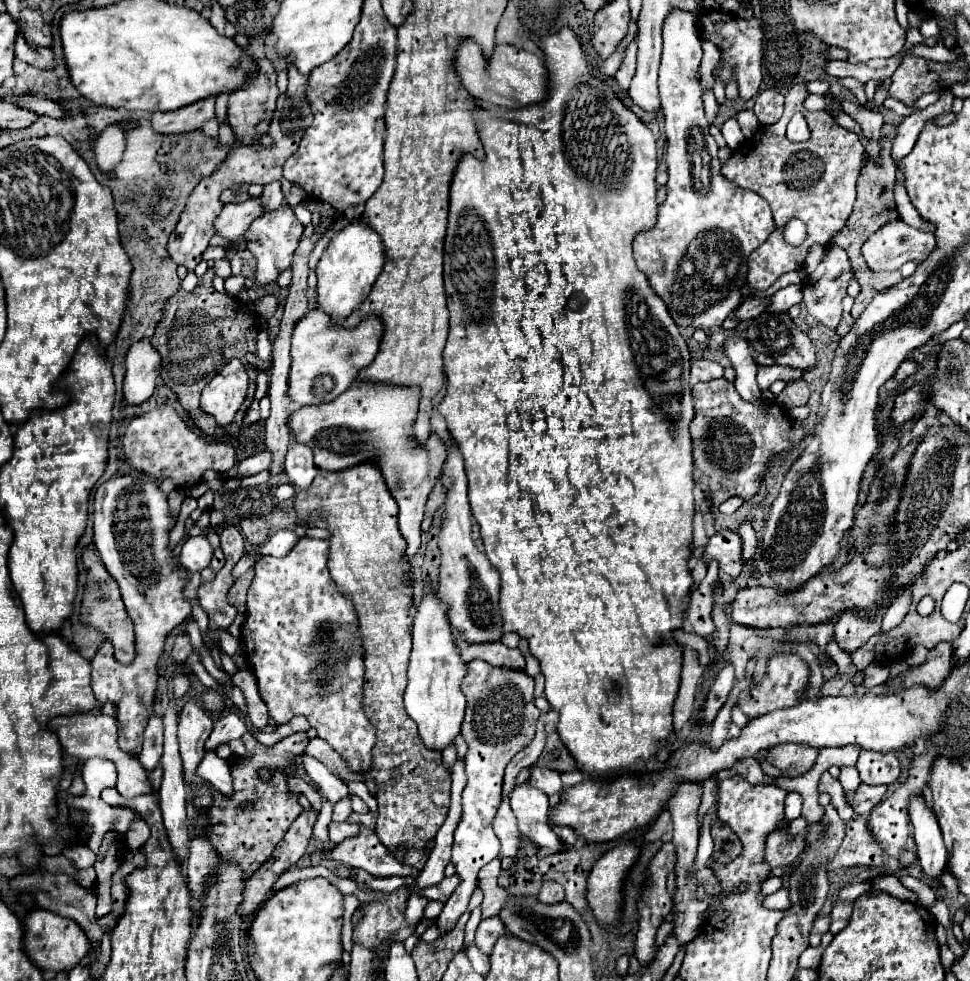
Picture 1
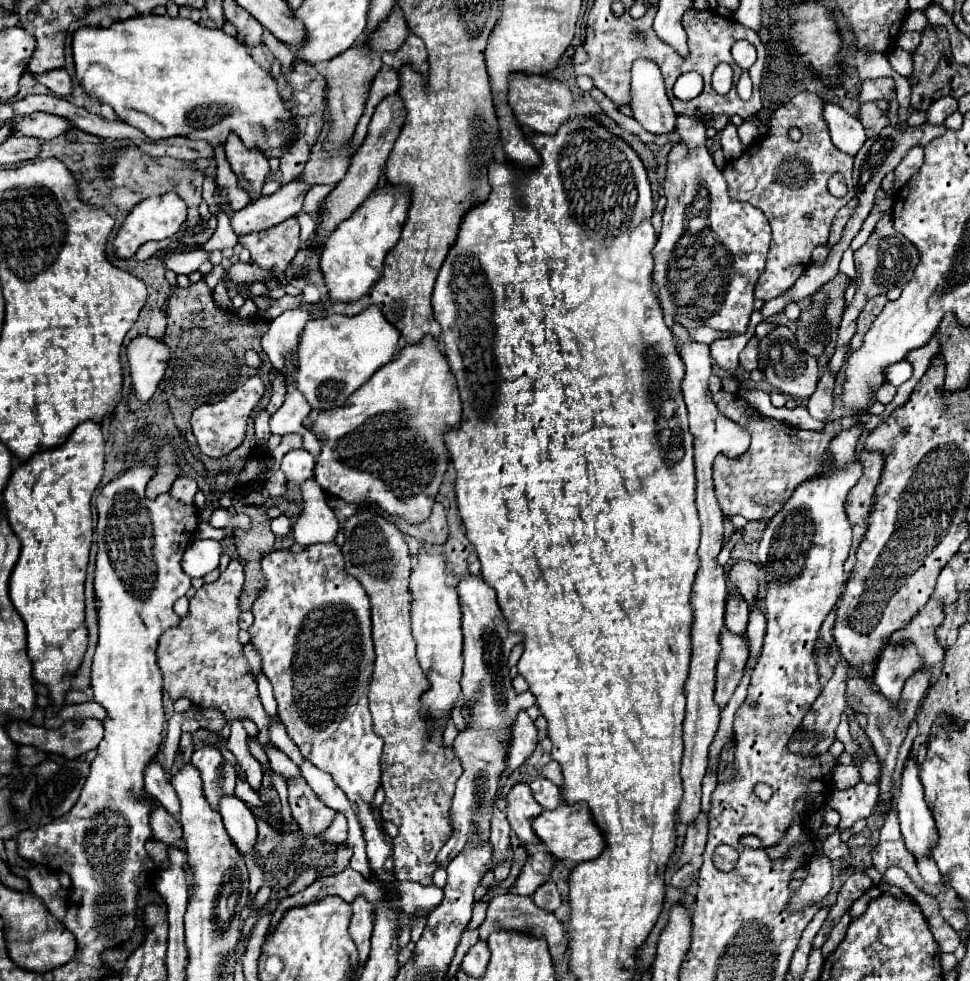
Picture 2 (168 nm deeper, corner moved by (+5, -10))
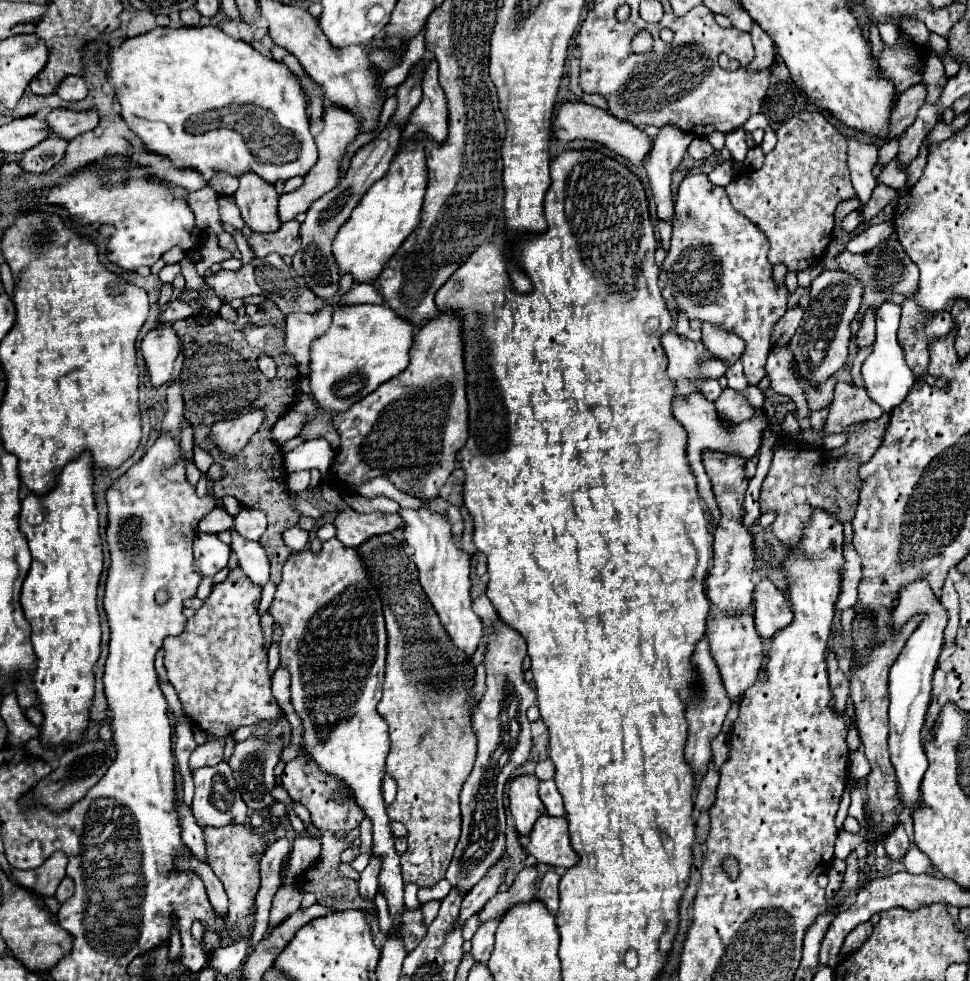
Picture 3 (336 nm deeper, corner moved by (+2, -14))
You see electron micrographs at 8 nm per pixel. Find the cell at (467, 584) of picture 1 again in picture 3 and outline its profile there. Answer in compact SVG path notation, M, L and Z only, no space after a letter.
M495 624L485 630L487 634L487 692L481 698L473 716L473 728L479 740L479 752L475 766L461 790L461 814L463 830L455 848L451 866L447 868L447 880L453 888L463 888L467 894L499 856L505 852L505 808L503 790L511 772L521 766L531 752L531 730L527 720L527 708L535 700L535 690L523 680L521 662L527 654L525 640L519 632L507 624Z

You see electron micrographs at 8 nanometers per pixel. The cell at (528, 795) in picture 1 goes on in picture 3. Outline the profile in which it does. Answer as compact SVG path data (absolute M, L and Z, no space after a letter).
M535 774L517 776L509 786L509 810L521 836L529 836L535 820L545 812L537 790L539 778Z

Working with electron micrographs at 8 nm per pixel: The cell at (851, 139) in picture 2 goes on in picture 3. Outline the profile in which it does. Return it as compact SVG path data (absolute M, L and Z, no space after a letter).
M853 138L847 140L849 142L849 170L851 170L851 182L853 188L861 200L861 204L865 204L871 198L871 192L875 188L875 176L871 176L875 162L877 162L877 148L869 146L869 144L861 144Z

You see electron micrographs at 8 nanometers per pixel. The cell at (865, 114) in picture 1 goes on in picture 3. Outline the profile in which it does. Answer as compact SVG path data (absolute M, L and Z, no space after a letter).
M915 84L899 96L899 100L891 112L889 138L899 138L915 122L919 108L925 104L925 96L927 96L925 84Z

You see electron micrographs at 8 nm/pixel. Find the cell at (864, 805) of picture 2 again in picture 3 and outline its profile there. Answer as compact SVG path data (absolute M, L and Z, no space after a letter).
M841 830L837 836L837 844L835 844L835 858L845 860L849 856L849 852L855 850L861 842L863 842L863 838L859 834L851 834L847 830Z

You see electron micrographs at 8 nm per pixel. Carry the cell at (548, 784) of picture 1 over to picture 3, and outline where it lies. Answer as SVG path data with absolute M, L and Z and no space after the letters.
M547 780L539 784L539 796L547 808L549 816L565 816L565 806L563 806L563 798L555 786L555 780Z

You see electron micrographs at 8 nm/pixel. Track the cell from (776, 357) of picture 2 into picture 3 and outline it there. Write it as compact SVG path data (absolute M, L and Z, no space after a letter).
M831 376L821 388L819 388L819 386L813 388L813 386L807 384L805 380L799 380L799 384L801 384L803 390L805 390L805 396L807 396L807 402L809 402L811 412L823 410L823 408L831 406L831 402L833 402L833 390L835 390L835 384L837 384L837 378L835 378L835 376Z

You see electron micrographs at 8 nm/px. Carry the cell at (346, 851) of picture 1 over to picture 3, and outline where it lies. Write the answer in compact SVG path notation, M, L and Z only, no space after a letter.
M295 884L281 886L277 890L277 894L273 896L273 906L271 906L267 934L271 932L271 928L279 926L281 920L287 920L287 916L291 916L291 912L297 912L299 910L301 898L303 898L303 892L299 892L299 888Z

